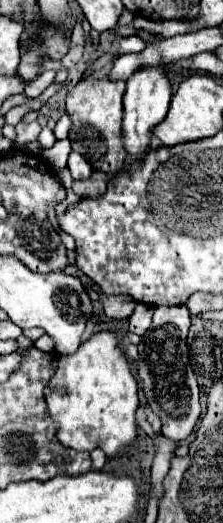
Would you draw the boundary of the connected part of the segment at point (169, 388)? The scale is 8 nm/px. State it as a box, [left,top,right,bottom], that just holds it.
[137,306,201,442]

